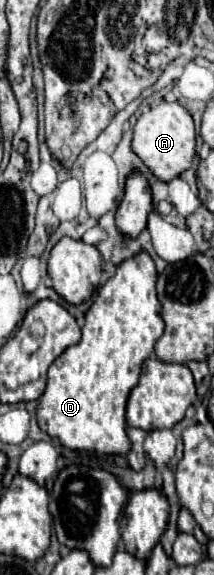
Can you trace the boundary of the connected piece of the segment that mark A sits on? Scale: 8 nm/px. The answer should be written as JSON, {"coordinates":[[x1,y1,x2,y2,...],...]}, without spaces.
{"coordinates":[[163,100,137,118,131,148,159,180,169,182,191,166,191,160,195,156,195,122,187,108,183,108,179,102]]}

